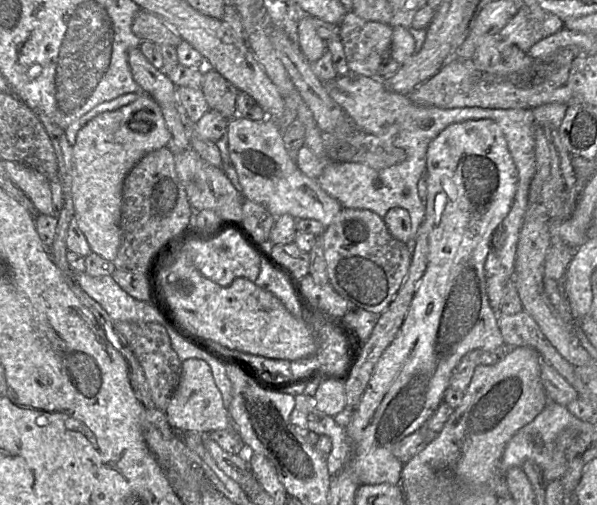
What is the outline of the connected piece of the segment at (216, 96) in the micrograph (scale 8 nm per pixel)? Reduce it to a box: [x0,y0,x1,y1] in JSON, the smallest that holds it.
[201,69,238,120]

